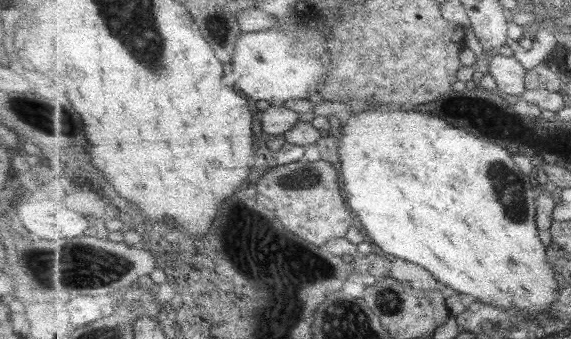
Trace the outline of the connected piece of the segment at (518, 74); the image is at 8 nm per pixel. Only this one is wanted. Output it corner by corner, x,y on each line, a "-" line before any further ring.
508,51
496,54
489,64
488,72
500,91
513,96
521,96
526,91
524,79
528,70
524,69
524,65
521,65
520,61

